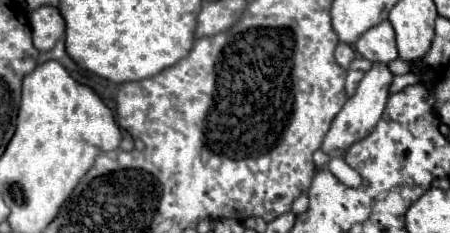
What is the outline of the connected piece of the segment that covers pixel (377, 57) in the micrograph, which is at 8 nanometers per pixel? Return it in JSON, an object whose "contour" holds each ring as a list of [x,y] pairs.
{"contour":[[[384,21],[372,29],[368,29],[358,41],[356,51],[374,63],[390,63],[398,57],[396,41],[394,41],[394,29],[390,21]]]}

